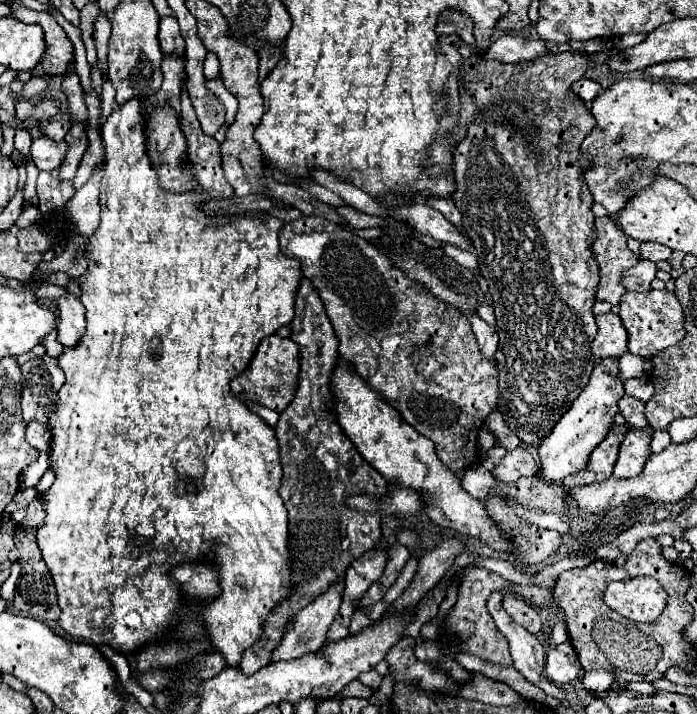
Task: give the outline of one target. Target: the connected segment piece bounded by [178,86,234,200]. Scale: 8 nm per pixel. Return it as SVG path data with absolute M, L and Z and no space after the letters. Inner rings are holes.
M182 86L182 96L180 96L178 124L186 136L186 142L188 142L188 148L186 148L188 160L194 166L196 180L200 182L204 192L216 200L218 198L232 198L234 190L222 174L220 144L212 136L202 132L200 122L194 112L194 106L192 106L184 86Z

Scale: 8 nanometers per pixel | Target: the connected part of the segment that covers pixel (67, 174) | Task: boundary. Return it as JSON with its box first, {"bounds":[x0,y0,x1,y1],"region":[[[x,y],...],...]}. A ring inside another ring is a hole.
{"bounds":[60,122,88,180],"region":[[[74,122],[72,124],[72,130],[66,134],[66,144],[68,144],[68,150],[66,150],[66,156],[62,160],[62,166],[60,166],[60,180],[72,180],[74,174],[76,174],[76,168],[86,152],[86,146],[88,146],[88,138],[86,138],[86,124],[78,124]]]}

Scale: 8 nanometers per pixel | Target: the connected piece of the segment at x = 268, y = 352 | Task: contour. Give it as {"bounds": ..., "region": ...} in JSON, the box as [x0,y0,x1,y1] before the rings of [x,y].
{"bounds":[232,334,300,412],"region":[[[272,334],[264,338],[250,362],[250,366],[240,374],[240,378],[232,380],[232,392],[234,394],[244,394],[248,400],[258,402],[260,406],[268,406],[274,412],[282,412],[288,402],[292,402],[292,384],[294,384],[294,394],[298,386],[298,374],[300,374],[300,350],[296,342],[290,338],[280,338],[278,334]]]}

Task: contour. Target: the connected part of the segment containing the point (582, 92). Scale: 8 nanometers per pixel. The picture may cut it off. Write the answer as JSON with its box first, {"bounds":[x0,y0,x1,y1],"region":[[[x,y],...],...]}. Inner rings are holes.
{"bounds":[572,80,600,106],"region":[[[578,80],[578,82],[572,84],[572,92],[590,106],[590,102],[592,102],[592,100],[598,96],[598,92],[600,92],[600,84],[598,84],[598,82],[592,82],[592,80]]]}

